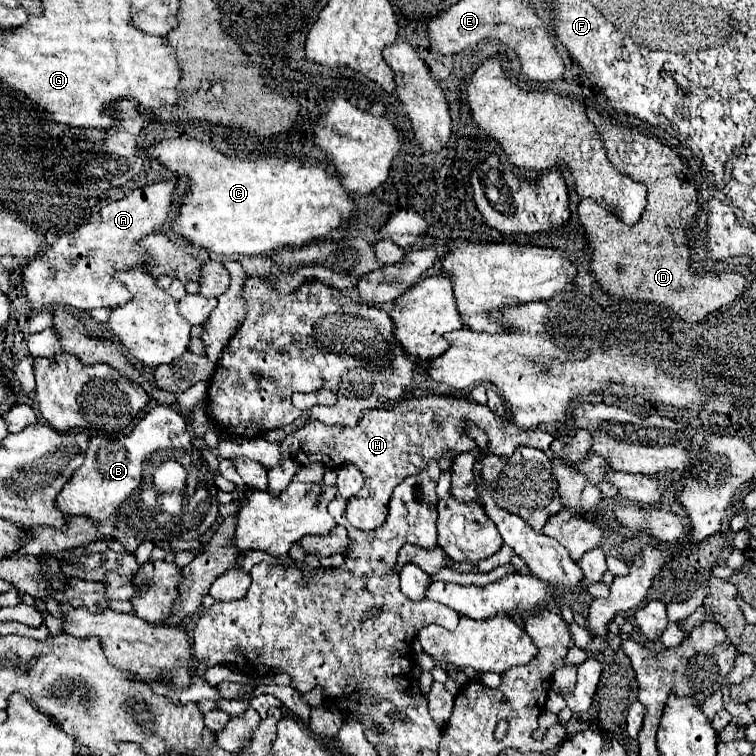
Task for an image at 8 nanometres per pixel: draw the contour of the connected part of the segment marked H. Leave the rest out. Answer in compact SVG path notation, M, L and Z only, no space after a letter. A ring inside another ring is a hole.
M422 395L408 397L392 407L370 409L354 427L324 425L310 419L304 427L296 429L280 441L284 459L294 459L300 465L320 463L328 469L338 465L354 465L364 475L362 489L346 503L348 521L360 531L374 531L386 523L388 503L396 485L408 475L416 475L428 467L428 461L440 459L446 451L466 453L476 451L476 441L464 433L464 425L472 423L488 435L488 453L512 455L518 447L534 447L546 451L554 437L542 429L520 429L508 419L500 419L486 405L472 403L448 395ZM314 457L314 459L312 459ZM336 465L336 467L334 467Z

